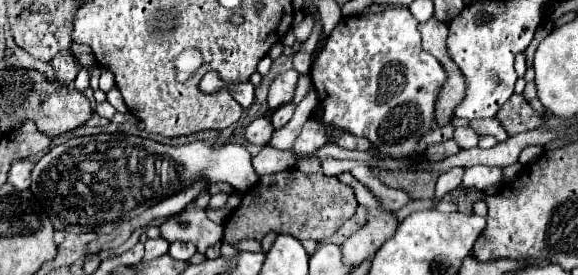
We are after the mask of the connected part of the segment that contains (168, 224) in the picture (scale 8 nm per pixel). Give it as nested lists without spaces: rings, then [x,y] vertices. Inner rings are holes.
[[[191,203],[181,213],[169,217],[161,227],[161,237],[169,243],[191,241],[199,253],[205,253],[211,245],[219,243],[223,237],[223,225],[213,223],[203,209]]]

